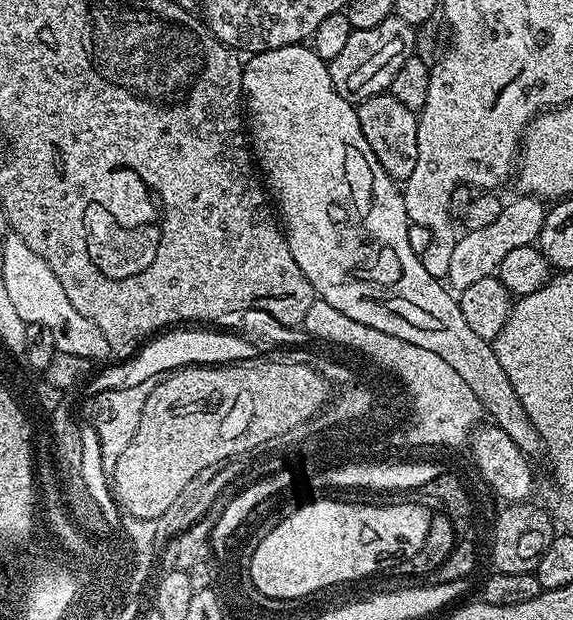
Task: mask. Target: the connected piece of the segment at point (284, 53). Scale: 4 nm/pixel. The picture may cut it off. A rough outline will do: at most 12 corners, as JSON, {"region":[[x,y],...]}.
{"region":[[305,44],[254,54],[251,150],[291,256],[345,316],[447,360],[543,450],[490,339]]}

